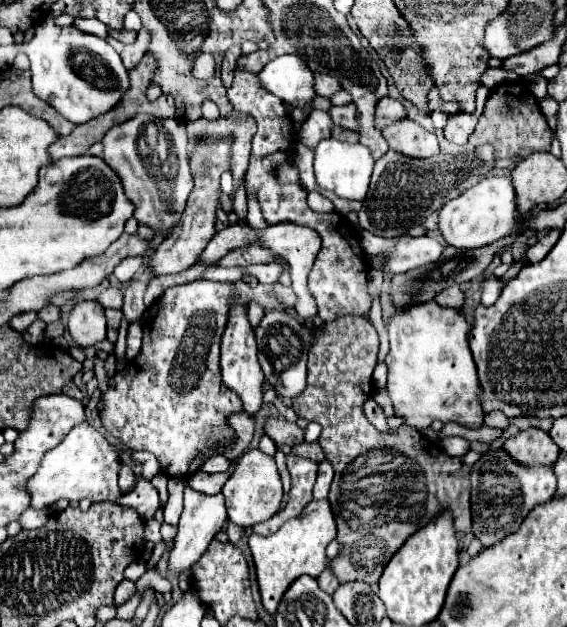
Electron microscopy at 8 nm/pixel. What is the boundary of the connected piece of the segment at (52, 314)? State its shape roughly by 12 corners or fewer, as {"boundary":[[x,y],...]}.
{"boundary":[[46,305],[38,319],[54,323],[60,319],[60,307]]}

